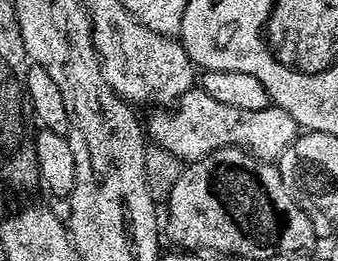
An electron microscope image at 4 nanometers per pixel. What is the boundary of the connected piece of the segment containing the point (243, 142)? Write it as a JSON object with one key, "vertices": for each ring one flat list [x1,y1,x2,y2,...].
{"vertices":[[200,89,185,91,173,109,151,111,154,112,150,115,150,127,148,123,149,138,183,161,202,159,225,147,239,147,257,159,277,161,300,134,298,122,284,109,273,105,264,109,236,109,208,97]]}

